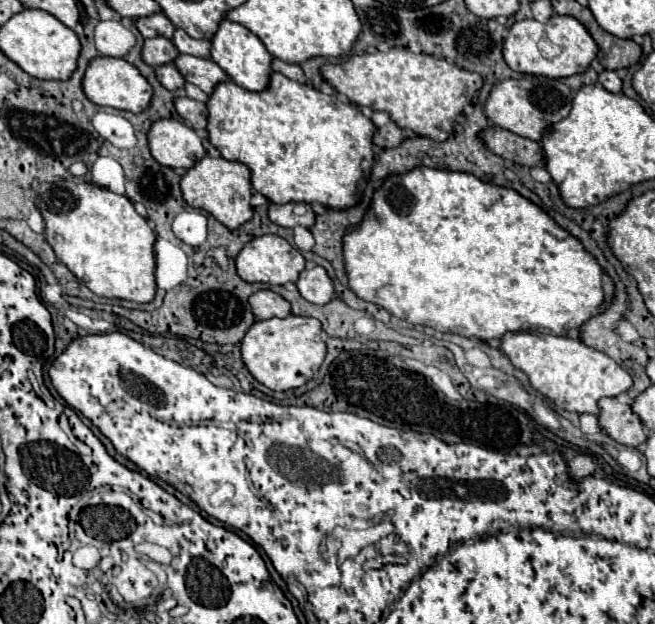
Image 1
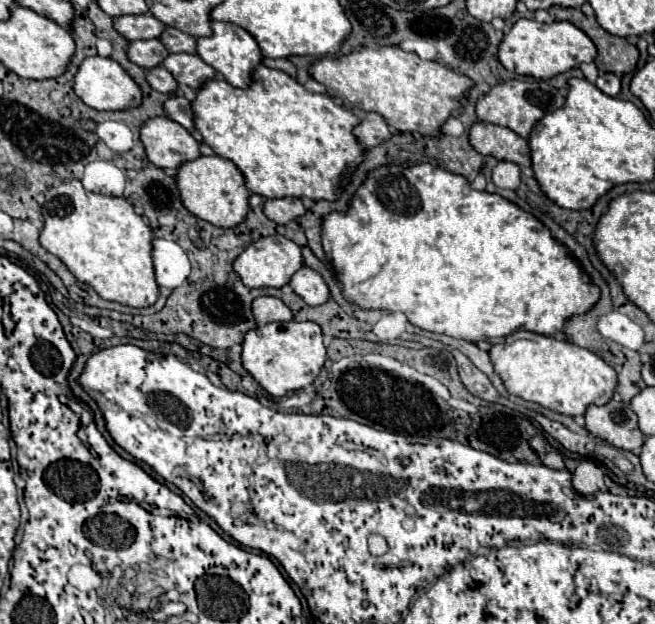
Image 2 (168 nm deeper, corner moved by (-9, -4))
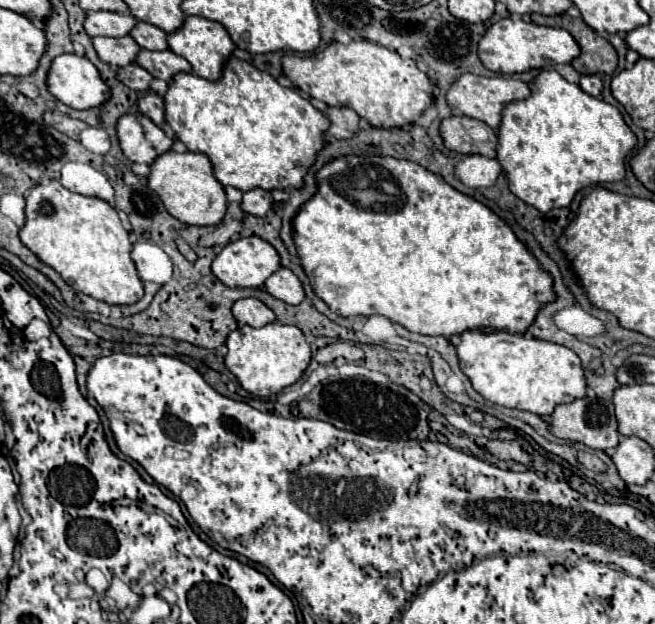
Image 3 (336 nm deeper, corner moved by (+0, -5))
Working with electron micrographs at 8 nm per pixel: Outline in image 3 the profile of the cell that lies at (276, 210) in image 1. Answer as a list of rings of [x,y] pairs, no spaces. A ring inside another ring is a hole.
[[[262,188],[248,190],[242,194],[240,208],[252,216],[266,216],[266,212],[272,208],[272,196]]]

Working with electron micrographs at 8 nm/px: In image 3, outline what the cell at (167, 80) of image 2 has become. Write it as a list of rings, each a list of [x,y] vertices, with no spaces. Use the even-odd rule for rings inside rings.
[[[128,64],[128,66],[120,68],[116,72],[116,78],[124,86],[128,86],[132,90],[138,90],[138,92],[146,92],[150,88],[150,82],[152,82],[152,76],[144,68],[140,68],[138,64]]]

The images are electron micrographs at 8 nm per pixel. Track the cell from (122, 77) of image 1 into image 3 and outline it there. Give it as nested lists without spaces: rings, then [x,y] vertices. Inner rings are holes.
[[[60,54],[52,60],[46,86],[56,100],[76,110],[100,106],[110,98],[110,88],[106,88],[94,64],[76,54]]]

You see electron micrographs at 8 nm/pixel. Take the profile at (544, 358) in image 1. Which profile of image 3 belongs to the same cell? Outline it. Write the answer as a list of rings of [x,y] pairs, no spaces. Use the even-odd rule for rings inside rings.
[[[478,328],[462,332],[460,344],[454,348],[458,354],[458,366],[470,378],[472,388],[492,404],[550,416],[556,404],[586,396],[582,364],[576,352],[566,346],[532,336],[498,332],[494,328]]]

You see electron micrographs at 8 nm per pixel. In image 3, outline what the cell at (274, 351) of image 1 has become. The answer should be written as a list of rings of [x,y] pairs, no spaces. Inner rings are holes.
[[[280,322],[266,324],[262,328],[242,326],[230,332],[226,340],[226,368],[236,376],[240,386],[256,396],[270,396],[282,388],[294,384],[310,364],[310,346],[306,344],[302,330]]]

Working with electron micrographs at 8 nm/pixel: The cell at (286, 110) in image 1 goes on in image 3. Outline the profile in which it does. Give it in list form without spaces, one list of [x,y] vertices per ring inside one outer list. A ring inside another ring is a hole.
[[[234,56],[228,58],[222,76],[214,82],[190,72],[178,72],[168,82],[168,90],[164,94],[164,118],[190,152],[202,152],[210,158],[212,172],[222,186],[234,186],[242,192],[246,192],[246,188],[300,188],[304,174],[326,144],[322,140],[322,132],[330,126],[326,124],[326,116],[296,90],[280,86],[268,72],[256,70],[250,62]]]

